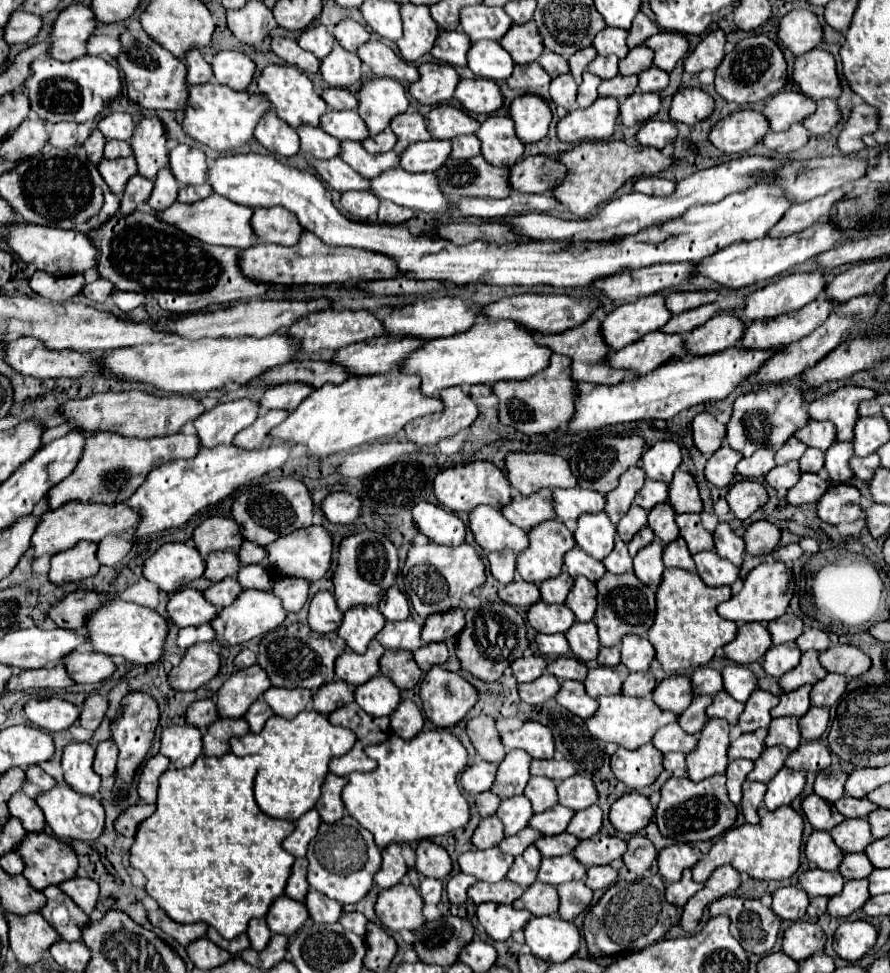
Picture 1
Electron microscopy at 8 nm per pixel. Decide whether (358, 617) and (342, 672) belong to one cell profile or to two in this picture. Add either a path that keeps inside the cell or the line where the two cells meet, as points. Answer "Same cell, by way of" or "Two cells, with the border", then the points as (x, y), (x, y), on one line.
Two cells, with the border (348, 649), (351, 649), (353, 652), (356, 652), (360, 655), (365, 654), (365, 652), (368, 650), (369, 644), (374, 639), (376, 639)

